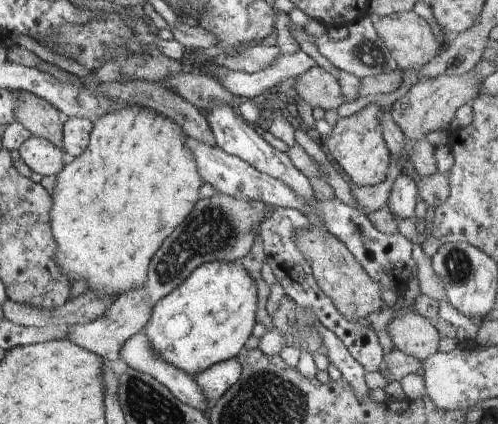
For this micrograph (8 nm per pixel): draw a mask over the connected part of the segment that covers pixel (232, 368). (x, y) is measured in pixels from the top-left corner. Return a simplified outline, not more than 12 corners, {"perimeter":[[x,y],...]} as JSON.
{"perimeter":[[235,358],[191,375],[212,404],[239,379]]}

